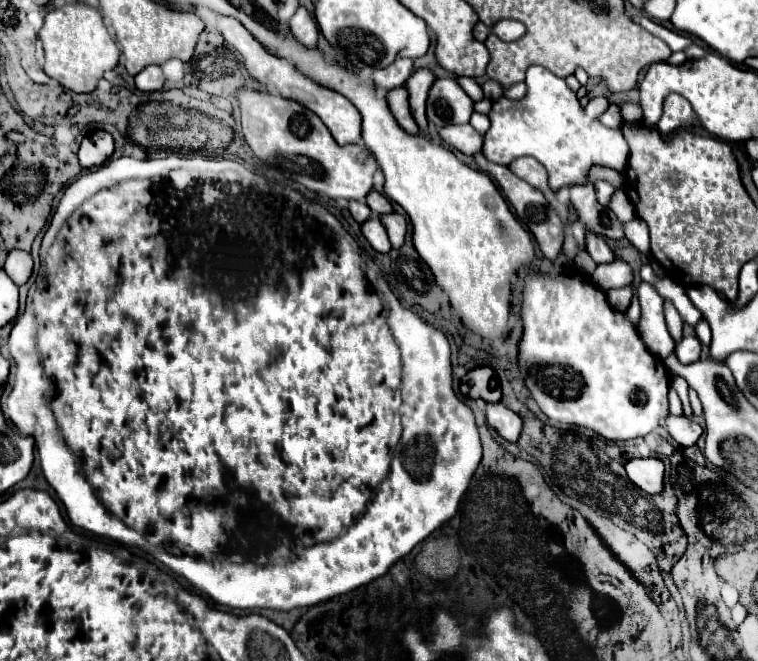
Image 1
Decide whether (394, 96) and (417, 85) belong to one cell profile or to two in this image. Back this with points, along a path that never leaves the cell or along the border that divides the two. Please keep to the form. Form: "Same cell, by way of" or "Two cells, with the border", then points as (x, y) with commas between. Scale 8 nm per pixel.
Two cells, with the border (405, 86), (409, 93), (412, 115), (422, 132)

